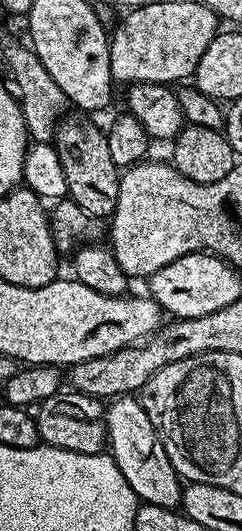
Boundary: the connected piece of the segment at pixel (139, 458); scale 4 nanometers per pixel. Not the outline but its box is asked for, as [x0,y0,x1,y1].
[106,395,184,510]

